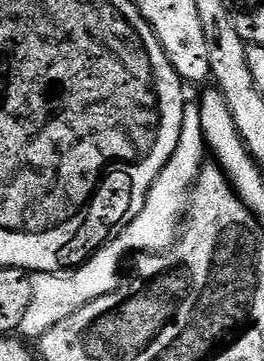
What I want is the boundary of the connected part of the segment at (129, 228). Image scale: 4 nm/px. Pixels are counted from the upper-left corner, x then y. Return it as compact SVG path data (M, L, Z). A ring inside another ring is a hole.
M187 102L184 109L184 125L180 125L180 139L176 149L164 169L156 177L150 192L146 195L144 205L138 215L133 216L107 243L102 244L80 267L65 273L53 271L35 271L30 275L32 285L32 301L28 301L28 309L24 312L24 321L20 321L18 331L26 341L37 341L52 325L60 325L64 317L72 317L76 309L84 309L96 297L104 297L117 289L120 282L118 266L122 263L122 255L129 251L137 253L157 253L167 251L178 237L180 224L183 222L188 196L191 187L198 180L198 173L204 166L204 158L208 148L202 137L200 106L197 102Z

